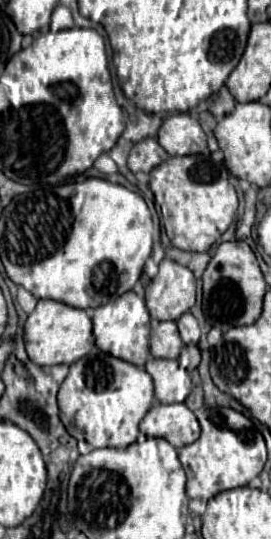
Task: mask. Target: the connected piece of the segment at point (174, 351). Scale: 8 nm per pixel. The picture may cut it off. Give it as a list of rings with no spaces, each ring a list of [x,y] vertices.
[[[151,321],[151,355],[177,359],[183,343],[175,321]]]

